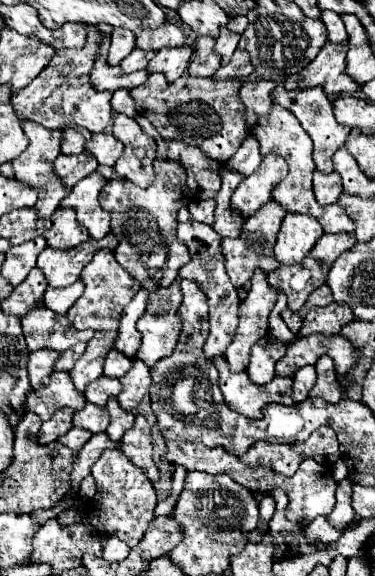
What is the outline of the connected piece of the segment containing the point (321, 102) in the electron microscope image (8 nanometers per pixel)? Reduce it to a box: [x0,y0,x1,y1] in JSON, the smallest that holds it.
[270,84,350,174]

